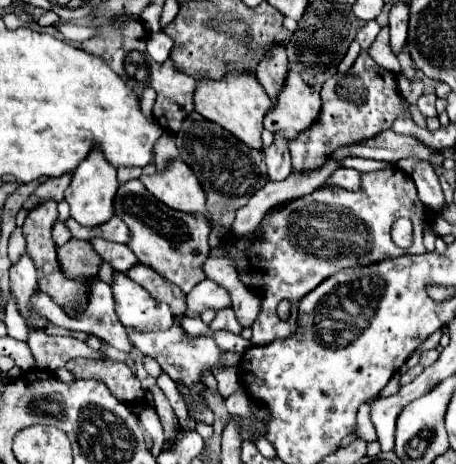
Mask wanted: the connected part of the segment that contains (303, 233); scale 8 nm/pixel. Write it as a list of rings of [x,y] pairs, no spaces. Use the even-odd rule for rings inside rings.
[[[388,167],[372,173],[362,173],[358,191],[340,187],[320,187],[318,191],[290,201],[286,207],[266,213],[258,231],[250,237],[236,237],[210,251],[210,257],[230,257],[238,263],[238,276],[244,285],[260,289],[262,311],[252,325],[252,345],[264,345],[272,339],[286,339],[298,327],[298,303],[336,271],[360,265],[372,265],[384,259],[424,253],[424,225],[432,213],[420,203],[412,177],[398,167]],[[408,217],[414,223],[414,245],[400,249],[390,237],[390,227],[396,219]],[[258,233],[264,233],[264,239]],[[282,299],[292,303],[288,321],[280,321],[276,307]]]

